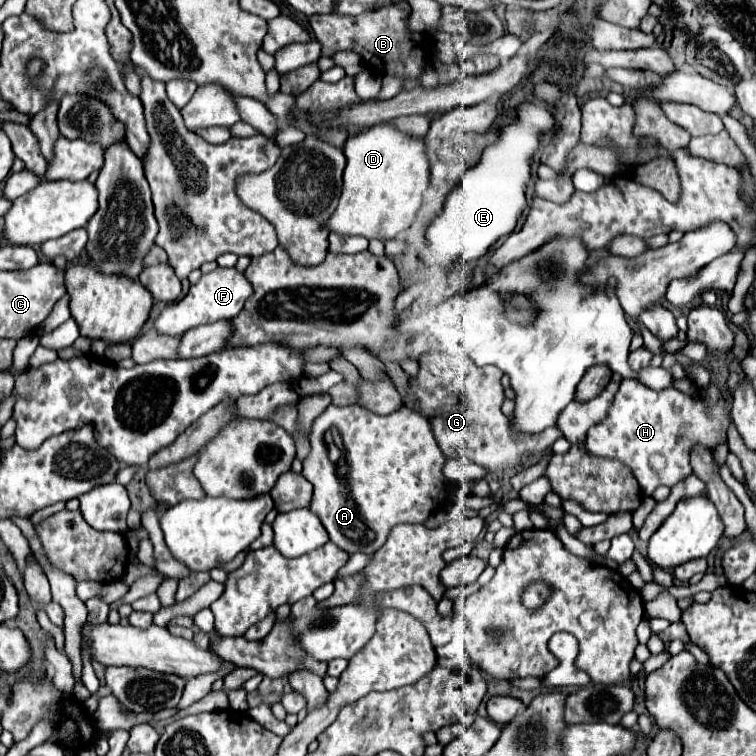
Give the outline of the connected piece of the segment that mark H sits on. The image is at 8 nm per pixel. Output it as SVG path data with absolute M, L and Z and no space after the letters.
M622 380L620 390L616 392L612 406L608 408L608 414L602 422L592 426L586 434L586 450L600 458L616 458L620 462L626 462L634 476L640 482L640 488L644 494L652 494L658 486L674 486L686 476L692 474L690 466L690 450L698 446L706 446L708 450L714 450L720 444L726 444L726 432L732 422L730 408L724 402L722 396L718 396L714 406L708 406L708 396L698 392L696 396L684 394L676 388L664 388L664 390L652 390L638 380Z

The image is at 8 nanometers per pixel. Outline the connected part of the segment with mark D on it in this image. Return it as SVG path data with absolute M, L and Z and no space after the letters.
M378 124L358 136L348 136L344 144L344 156L348 164L344 170L344 186L340 202L334 214L324 222L324 228L328 232L336 232L342 236L364 236L366 240L376 238L386 242L396 238L402 230L406 230L412 224L416 212L424 202L424 192L428 190L430 184L430 164L424 152L424 142L398 132L390 124Z

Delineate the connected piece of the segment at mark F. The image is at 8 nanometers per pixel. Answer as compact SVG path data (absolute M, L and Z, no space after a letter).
M216 268L208 274L202 274L202 278L190 286L190 292L174 304L168 304L160 316L156 318L156 330L168 336L180 336L190 328L196 328L200 324L210 324L216 320L224 320L224 318L234 318L240 314L240 310L244 308L244 302L254 294L252 284L244 278L242 272L238 272L236 268Z

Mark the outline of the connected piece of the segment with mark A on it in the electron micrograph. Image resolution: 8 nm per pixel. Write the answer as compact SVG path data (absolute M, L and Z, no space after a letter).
M330 404L312 422L310 448L312 450L306 456L302 470L302 476L314 486L310 510L318 514L330 534L330 540L348 554L360 552L360 548L362 552L374 552L374 548L378 550L396 524L424 524L434 514L446 488L442 474L446 456L432 434L428 418L404 406L392 414L380 416L360 404Z

